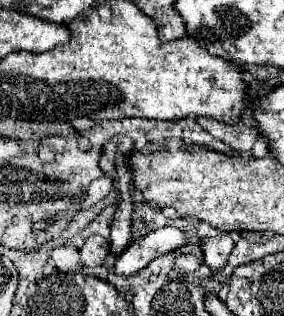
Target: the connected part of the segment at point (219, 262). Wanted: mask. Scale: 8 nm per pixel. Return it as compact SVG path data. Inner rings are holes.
M217 232L215 236L207 236L203 238L203 262L211 268L211 270L221 270L227 264L227 258L235 246L233 234L231 232Z

